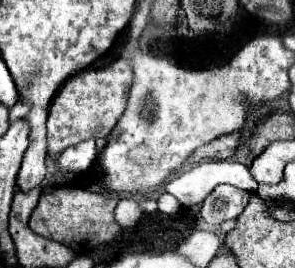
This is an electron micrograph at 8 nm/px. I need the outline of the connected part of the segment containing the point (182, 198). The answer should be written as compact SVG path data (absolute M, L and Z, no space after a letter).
M203 161L193 165L169 181L165 191L175 195L183 207L193 207L201 203L219 183L229 183L249 193L257 191L257 183L251 179L249 169L233 161Z

